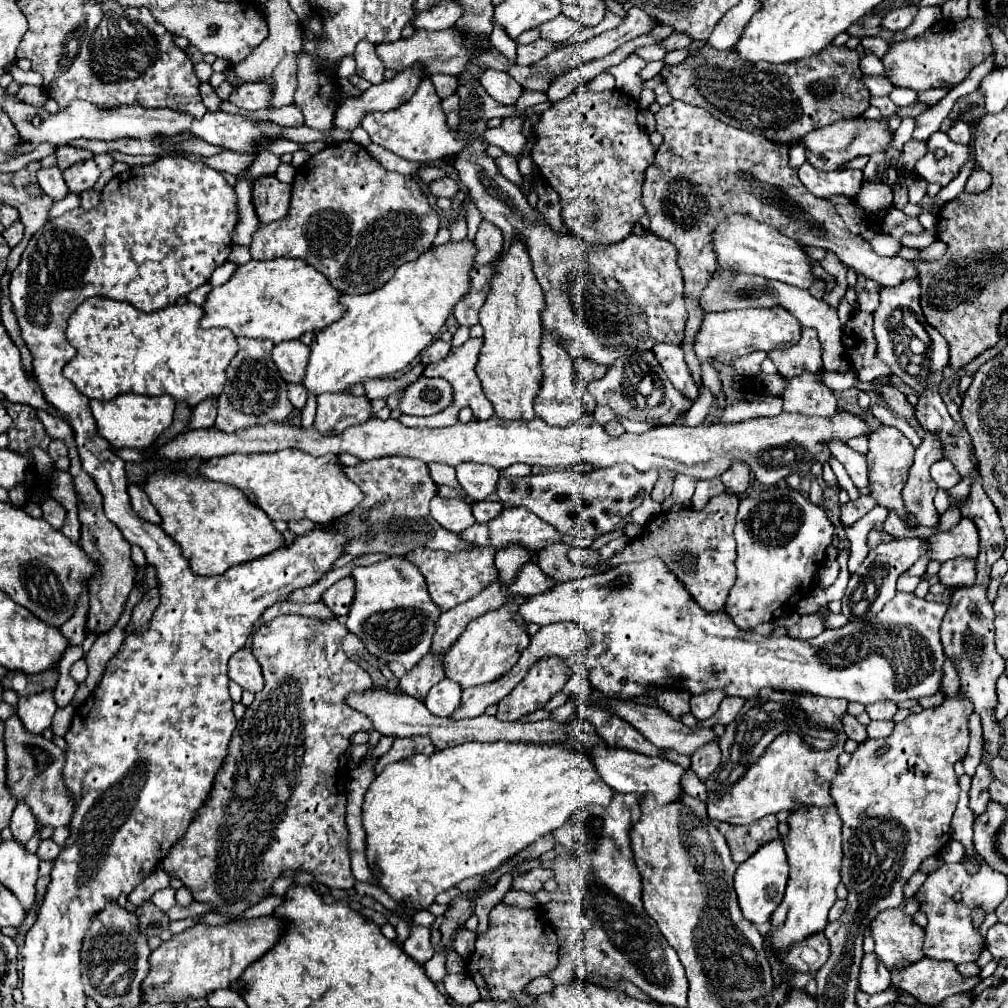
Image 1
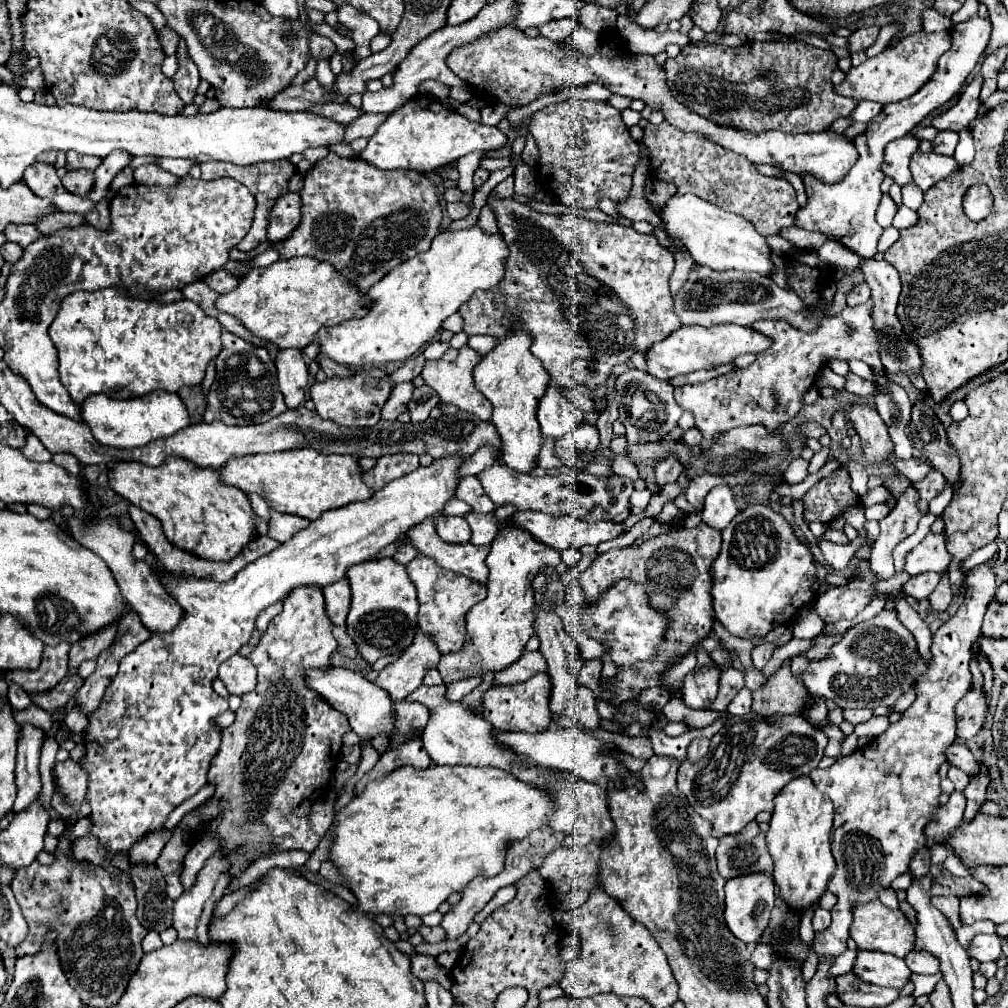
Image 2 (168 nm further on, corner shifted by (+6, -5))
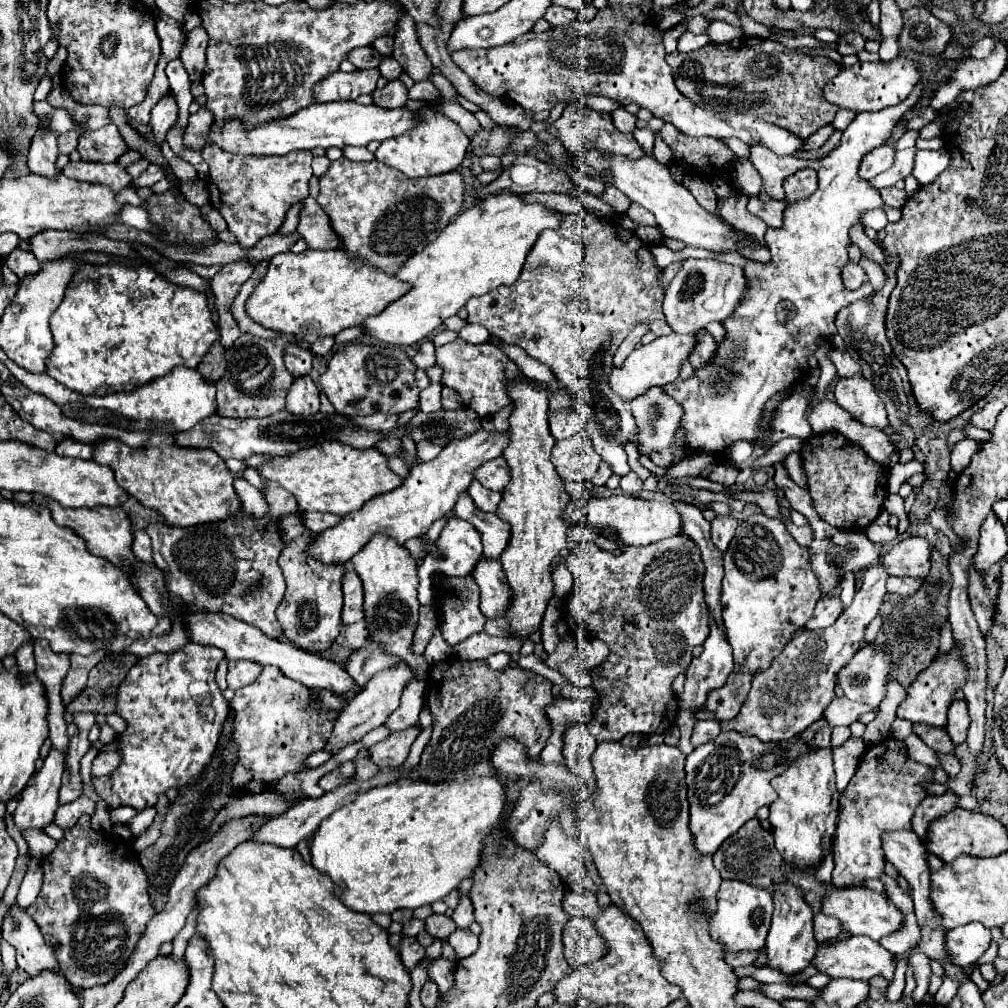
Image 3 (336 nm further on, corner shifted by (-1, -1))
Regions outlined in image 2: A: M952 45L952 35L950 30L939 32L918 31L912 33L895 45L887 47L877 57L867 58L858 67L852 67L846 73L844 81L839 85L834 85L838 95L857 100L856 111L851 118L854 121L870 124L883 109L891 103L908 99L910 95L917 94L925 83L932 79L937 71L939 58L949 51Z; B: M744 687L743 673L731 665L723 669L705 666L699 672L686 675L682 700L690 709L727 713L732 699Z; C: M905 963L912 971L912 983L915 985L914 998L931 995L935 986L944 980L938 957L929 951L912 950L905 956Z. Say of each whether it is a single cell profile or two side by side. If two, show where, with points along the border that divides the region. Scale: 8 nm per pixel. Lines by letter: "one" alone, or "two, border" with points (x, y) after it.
A: two, border (858, 102), (861, 99), (867, 99), (880, 102), (885, 106)
B: two, border (722, 669), (719, 675), (717, 694), (710, 708)
C: two, border (939, 972), (930, 975), (912, 974)

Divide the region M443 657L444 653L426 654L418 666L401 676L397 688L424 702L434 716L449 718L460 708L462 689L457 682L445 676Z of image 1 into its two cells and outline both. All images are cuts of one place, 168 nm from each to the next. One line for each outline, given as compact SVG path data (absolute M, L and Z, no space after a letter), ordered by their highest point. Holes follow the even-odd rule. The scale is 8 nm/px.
M444 653L440 655L426 654L420 660L418 666L415 666L415 668L401 676L397 683L397 688L404 692L404 694L424 702L428 690L431 690L434 684L446 678L443 657Z
M446 677L428 690L424 706L434 716L449 718L460 708L460 701L462 701L461 686Z

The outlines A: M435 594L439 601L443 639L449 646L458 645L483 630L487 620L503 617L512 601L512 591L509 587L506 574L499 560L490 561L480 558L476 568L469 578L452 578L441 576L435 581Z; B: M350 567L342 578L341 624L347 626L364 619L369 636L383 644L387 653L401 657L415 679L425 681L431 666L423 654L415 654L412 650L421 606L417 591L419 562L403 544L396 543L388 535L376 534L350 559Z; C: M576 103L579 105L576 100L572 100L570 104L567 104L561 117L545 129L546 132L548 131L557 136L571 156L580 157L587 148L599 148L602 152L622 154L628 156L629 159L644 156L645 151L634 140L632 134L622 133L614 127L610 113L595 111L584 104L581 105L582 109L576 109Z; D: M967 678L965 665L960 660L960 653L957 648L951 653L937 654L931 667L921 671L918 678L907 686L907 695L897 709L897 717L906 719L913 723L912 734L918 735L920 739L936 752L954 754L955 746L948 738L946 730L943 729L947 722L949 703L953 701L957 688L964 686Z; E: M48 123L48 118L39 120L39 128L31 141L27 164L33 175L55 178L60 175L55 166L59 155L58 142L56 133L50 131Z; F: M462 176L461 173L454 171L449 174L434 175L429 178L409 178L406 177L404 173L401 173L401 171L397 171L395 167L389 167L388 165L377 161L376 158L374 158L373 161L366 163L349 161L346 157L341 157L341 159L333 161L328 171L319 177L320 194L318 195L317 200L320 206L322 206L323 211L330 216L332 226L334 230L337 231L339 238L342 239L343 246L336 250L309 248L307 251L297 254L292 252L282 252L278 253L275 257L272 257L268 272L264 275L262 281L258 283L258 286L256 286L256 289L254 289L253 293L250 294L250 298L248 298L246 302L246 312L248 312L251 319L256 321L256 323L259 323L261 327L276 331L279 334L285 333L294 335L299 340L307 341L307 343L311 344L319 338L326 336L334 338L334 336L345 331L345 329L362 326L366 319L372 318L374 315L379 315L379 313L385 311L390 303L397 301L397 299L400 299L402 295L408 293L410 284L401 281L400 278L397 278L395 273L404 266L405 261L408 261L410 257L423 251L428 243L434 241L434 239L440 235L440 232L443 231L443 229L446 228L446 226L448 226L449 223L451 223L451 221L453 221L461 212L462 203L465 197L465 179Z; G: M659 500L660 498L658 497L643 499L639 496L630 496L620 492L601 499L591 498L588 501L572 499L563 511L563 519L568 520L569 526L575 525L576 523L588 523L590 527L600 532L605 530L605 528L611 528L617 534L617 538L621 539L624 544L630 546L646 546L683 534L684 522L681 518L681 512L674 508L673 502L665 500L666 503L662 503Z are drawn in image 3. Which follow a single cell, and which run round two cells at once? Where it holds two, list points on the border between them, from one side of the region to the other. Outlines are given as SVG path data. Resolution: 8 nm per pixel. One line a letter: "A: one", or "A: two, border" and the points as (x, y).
A: two, border (471, 575), (479, 591), (479, 609), (486, 620)
B: two, border (351, 567), (362, 583), (363, 618)
C: one
D: two, border (913, 724), (915, 722), (923, 722), (942, 728)
E: one
F: two, border (341, 248), (350, 255), (357, 255), (388, 274), (394, 274)
G: one

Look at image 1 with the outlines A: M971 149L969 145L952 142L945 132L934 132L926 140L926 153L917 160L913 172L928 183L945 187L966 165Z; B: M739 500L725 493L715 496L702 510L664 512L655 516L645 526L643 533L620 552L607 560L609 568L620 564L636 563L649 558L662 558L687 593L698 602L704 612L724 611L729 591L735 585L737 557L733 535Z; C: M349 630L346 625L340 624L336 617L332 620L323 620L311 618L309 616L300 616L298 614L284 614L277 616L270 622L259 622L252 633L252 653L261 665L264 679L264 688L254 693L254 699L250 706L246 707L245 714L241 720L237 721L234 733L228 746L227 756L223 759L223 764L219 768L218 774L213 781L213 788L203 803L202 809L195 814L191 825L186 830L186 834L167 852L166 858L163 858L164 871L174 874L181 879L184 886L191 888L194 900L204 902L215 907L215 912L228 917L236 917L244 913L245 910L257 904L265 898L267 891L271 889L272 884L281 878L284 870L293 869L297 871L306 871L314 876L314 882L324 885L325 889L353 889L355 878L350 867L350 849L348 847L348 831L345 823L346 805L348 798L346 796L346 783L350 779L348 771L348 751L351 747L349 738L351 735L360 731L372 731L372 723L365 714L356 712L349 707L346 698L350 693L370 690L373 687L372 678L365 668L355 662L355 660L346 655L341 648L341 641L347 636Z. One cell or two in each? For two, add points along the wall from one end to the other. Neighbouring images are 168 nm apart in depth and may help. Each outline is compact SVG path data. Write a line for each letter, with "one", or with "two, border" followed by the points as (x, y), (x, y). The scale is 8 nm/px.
A: one
B: one
C: one

